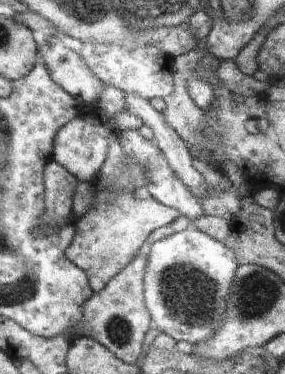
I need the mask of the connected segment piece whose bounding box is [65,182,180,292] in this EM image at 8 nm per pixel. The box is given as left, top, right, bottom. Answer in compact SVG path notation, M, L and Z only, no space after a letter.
M130 182L130 192L120 196L118 202L110 202L105 198L101 200L102 204L94 204L94 208L100 208L88 212L88 216L82 218L82 222L76 226L76 234L70 246L65 250L66 258L86 272L90 288L94 292L102 290L106 282L130 262L138 246L148 238L152 230L168 226L174 218L179 217L178 210L167 207L152 196L139 197L137 193L140 188L136 182Z

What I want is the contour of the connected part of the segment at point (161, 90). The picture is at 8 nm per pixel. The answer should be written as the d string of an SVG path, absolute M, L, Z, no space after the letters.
M86 44L80 56L90 64L92 72L106 85L113 86L123 92L134 92L148 101L152 98L167 99L175 89L173 57L163 53L159 48L147 46L136 48L130 45L112 46L112 44Z

